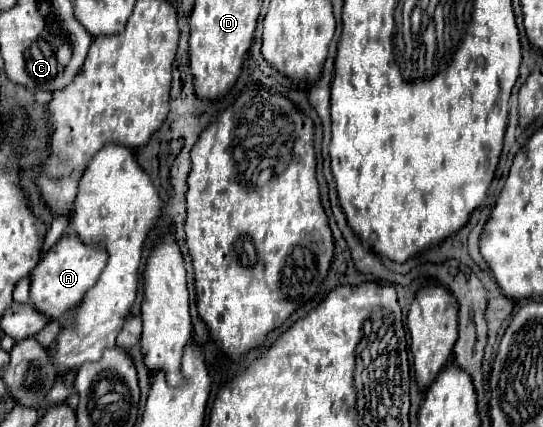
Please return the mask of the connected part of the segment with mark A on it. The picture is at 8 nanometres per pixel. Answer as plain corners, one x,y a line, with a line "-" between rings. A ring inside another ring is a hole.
64,235
52,249
48,249
30,273
30,303
50,319
58,319
64,311
76,307
82,295
98,281
100,271
106,267
106,249
102,243
84,243
78,237

